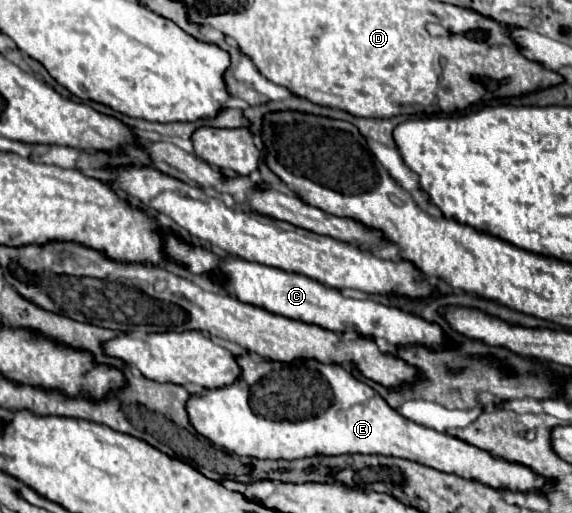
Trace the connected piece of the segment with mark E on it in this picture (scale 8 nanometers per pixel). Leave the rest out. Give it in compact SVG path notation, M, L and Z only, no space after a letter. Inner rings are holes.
M238 358L238 364L242 366L244 372L232 386L226 386L220 390L204 390L202 394L192 396L186 404L192 426L202 436L226 448L232 454L270 458L270 460L298 460L298 458L308 458L318 454L324 454L324 456L382 454L382 456L398 456L398 458L414 460L424 466L442 470L448 474L456 474L466 480L476 480L496 490L510 490L516 494L542 494L542 488L548 484L548 478L536 474L532 468L524 464L508 462L464 440L458 440L450 434L436 432L432 428L406 420L402 414L392 410L368 384L354 378L350 370L342 366L318 364L316 360L302 360L292 364L282 364L282 362L256 364L250 358Z

